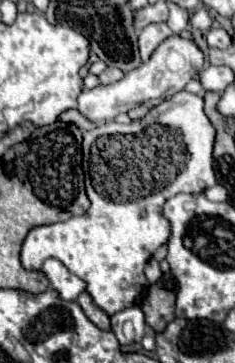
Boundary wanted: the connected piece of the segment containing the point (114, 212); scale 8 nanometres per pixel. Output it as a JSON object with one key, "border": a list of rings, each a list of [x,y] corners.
{"border":[[[189,91],[175,93],[153,107],[143,119],[131,121],[129,125],[109,121],[97,125],[93,131],[87,131],[83,135],[83,165],[91,207],[85,215],[71,217],[63,223],[33,227],[23,241],[23,267],[41,269],[45,259],[57,257],[71,273],[87,283],[87,293],[109,315],[137,305],[149,289],[143,269],[153,253],[169,239],[169,223],[163,221],[161,205],[177,193],[203,193],[205,189],[217,185],[213,171],[213,143],[215,127],[203,111],[203,97]]]}

